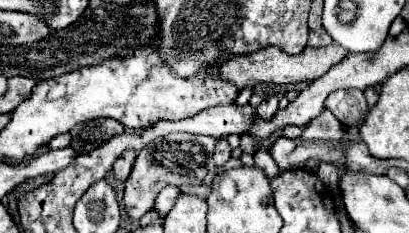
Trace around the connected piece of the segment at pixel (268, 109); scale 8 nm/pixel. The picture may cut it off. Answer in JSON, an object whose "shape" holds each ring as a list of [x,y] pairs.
{"shape":[[[269,95],[261,101],[261,105],[257,107],[257,115],[263,117],[263,119],[271,119],[273,113],[277,111],[277,103],[279,103],[279,97],[277,95]]]}

